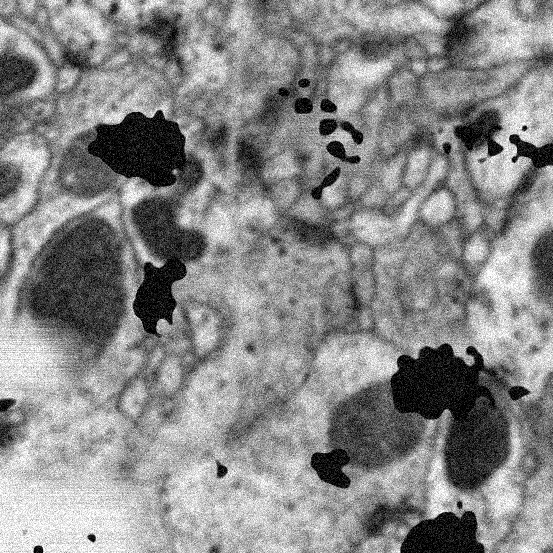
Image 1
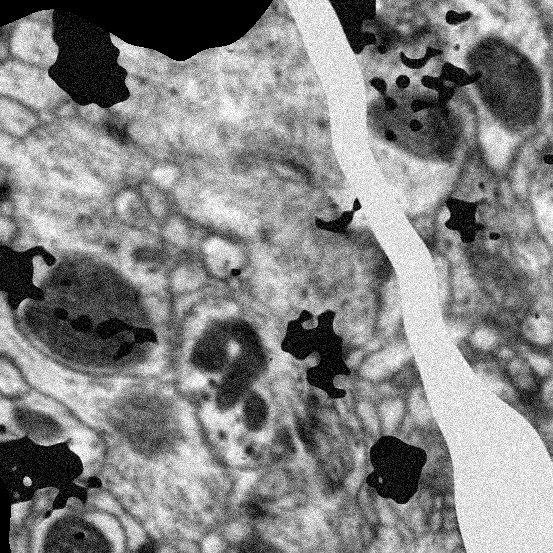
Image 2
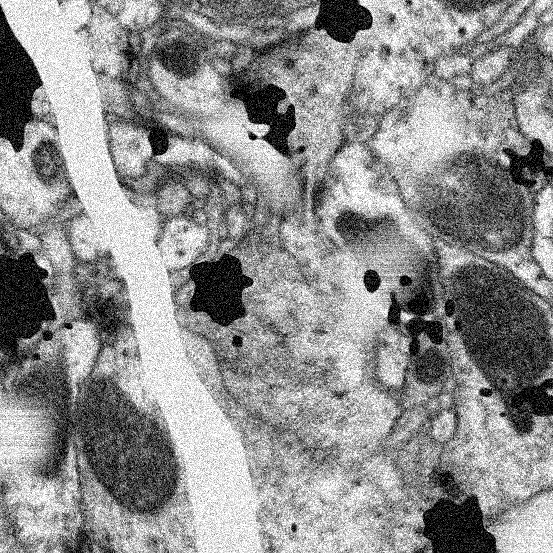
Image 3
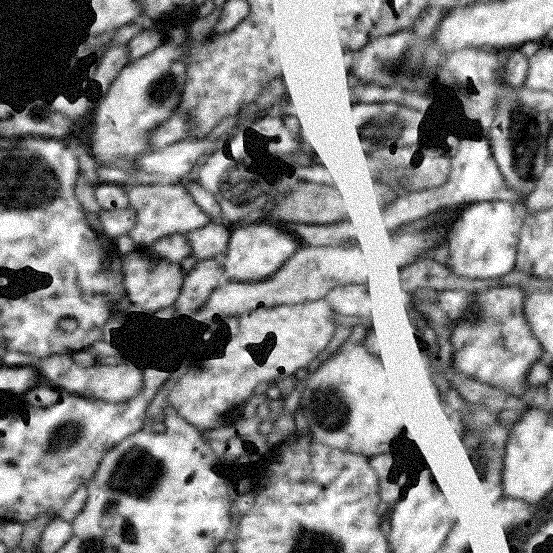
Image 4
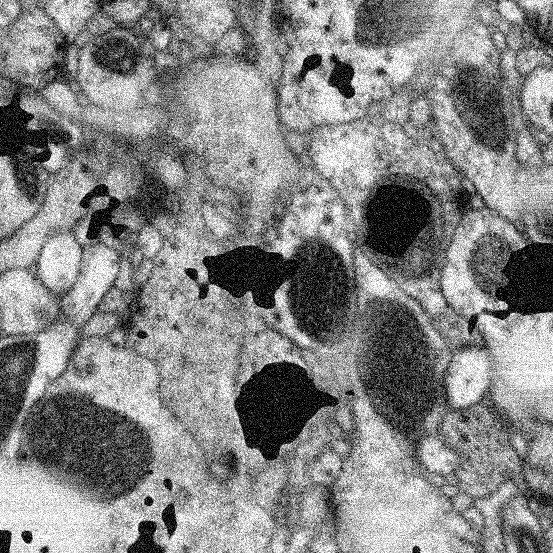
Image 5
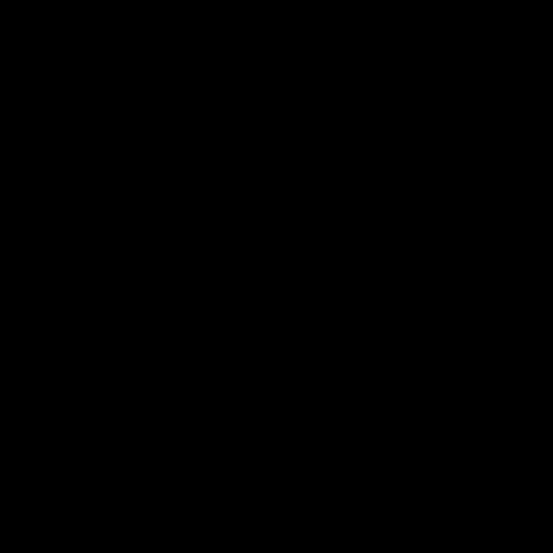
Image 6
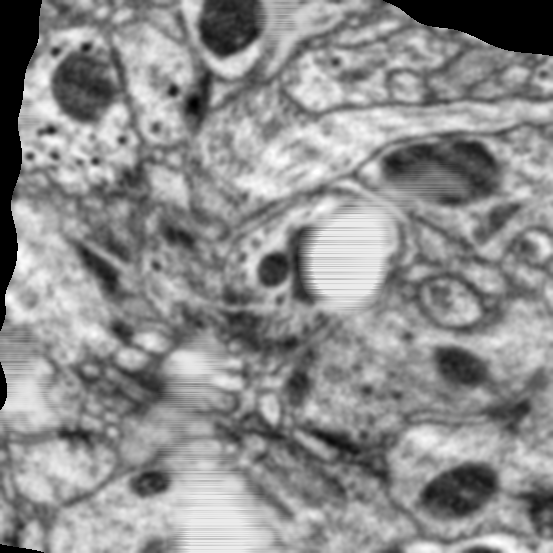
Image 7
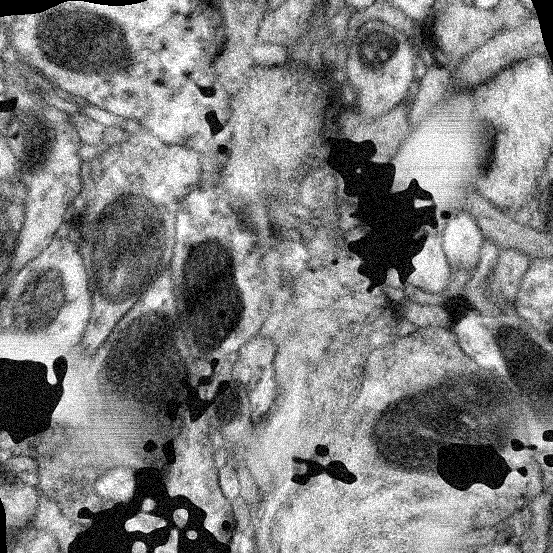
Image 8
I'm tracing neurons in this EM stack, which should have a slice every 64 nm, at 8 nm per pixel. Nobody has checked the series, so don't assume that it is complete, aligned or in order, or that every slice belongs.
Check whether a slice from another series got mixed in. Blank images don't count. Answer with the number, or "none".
4

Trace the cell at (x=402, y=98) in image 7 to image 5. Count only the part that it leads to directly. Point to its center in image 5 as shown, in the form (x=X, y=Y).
(x=472, y=370)

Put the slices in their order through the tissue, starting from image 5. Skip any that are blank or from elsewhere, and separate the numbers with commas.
5, 8, 3, 1, 2, 7

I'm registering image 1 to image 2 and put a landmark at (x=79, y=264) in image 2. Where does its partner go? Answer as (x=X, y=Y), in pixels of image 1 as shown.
(x=81, y=348)

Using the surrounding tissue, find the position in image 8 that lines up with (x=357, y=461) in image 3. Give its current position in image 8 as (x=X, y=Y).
(x=282, y=487)

